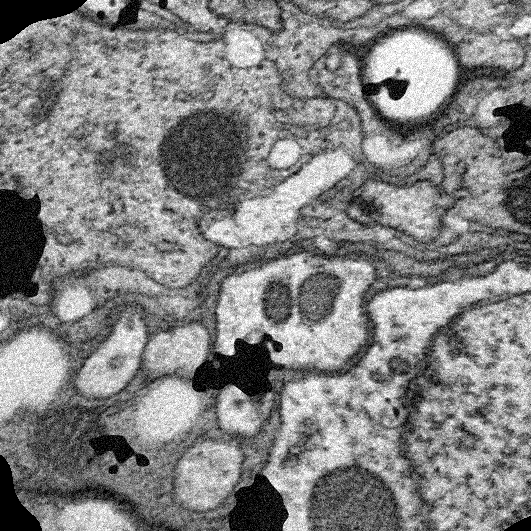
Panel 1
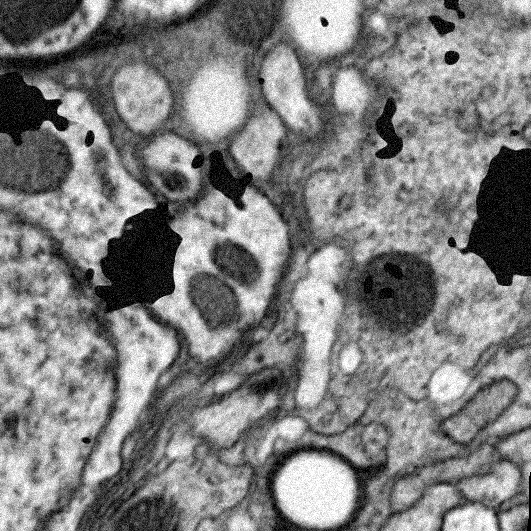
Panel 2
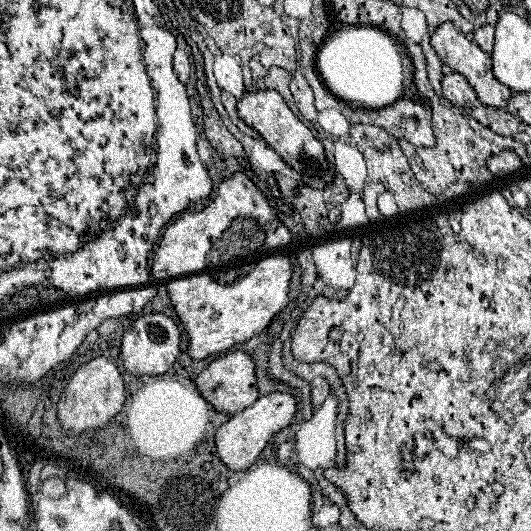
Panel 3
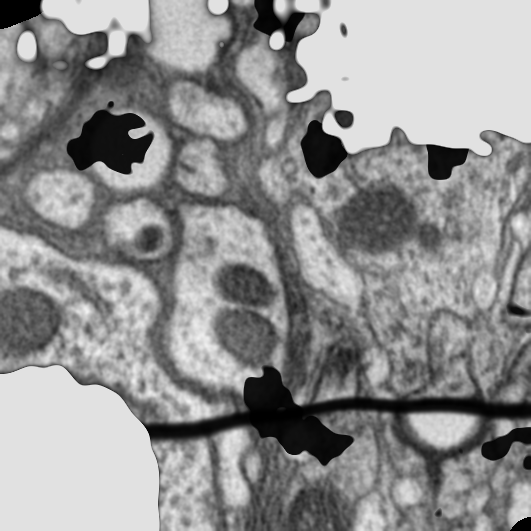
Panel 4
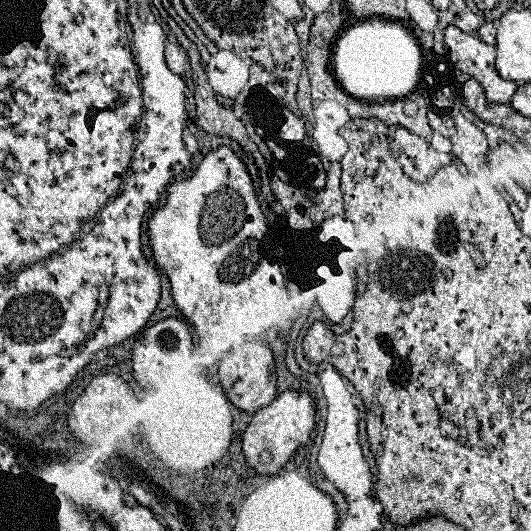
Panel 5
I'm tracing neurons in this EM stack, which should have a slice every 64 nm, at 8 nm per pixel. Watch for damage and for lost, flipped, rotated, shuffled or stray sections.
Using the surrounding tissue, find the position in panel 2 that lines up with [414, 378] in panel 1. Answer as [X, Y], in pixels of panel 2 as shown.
[94, 301]

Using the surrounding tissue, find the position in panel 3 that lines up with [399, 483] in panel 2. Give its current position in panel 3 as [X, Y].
[445, 94]

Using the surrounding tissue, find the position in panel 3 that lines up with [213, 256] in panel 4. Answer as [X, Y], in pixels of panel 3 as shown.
[218, 300]

